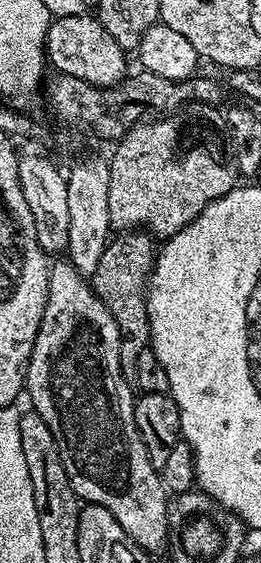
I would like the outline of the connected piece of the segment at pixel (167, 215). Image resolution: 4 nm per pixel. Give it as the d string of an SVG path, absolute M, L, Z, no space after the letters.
M189 102L167 116L137 122L115 143L116 151L110 154L108 163L108 211L110 224L116 222L113 231L127 232L143 228L157 239L167 240L187 228L212 202L236 189L238 171L232 164L232 154L228 149L224 115L216 109L215 105L207 102Z

